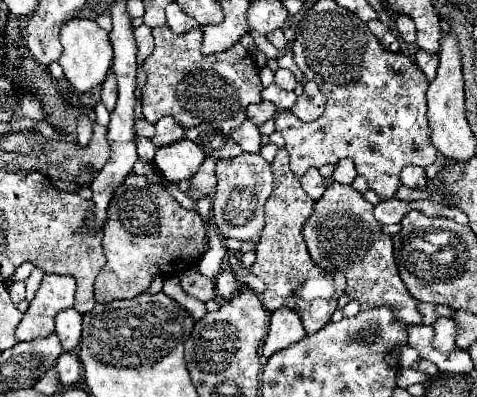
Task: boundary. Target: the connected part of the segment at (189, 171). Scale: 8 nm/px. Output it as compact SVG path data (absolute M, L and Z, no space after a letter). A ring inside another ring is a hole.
M180 139L166 147L158 147L154 165L164 179L168 179L170 183L178 183L182 179L190 179L202 165L204 157L206 155L196 143L192 143L190 139Z

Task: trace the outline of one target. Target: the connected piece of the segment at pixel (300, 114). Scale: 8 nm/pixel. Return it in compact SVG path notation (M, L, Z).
M308 81L304 85L304 93L298 97L296 105L292 107L292 113L298 117L298 119L304 119L304 121L314 121L318 119L322 113L324 113L324 105L326 105L326 99L324 95L320 93L318 85L314 81Z

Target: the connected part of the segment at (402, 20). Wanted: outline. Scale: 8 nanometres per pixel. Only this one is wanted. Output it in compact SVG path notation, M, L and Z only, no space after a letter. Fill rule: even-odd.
M398 15L396 17L396 31L406 43L414 43L416 41L416 27L414 27L414 21L410 17Z

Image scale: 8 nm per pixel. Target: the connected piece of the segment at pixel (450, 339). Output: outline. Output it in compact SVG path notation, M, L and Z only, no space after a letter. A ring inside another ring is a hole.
M436 319L434 321L434 347L442 353L450 353L456 349L454 337L456 337L456 323L452 319Z

